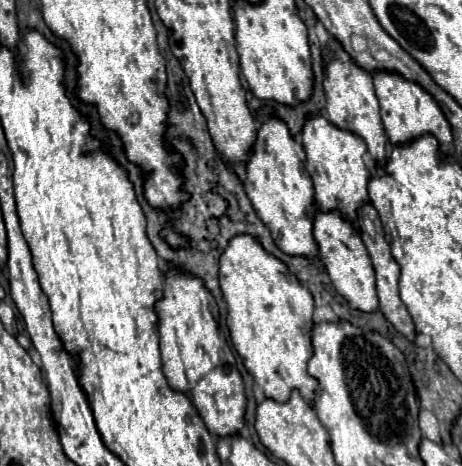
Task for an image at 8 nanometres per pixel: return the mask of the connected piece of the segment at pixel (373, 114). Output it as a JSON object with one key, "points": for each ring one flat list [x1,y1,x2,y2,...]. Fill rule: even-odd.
{"points":[[332,39,332,55,326,59,324,57,324,65,326,65,326,79,324,79,324,91,326,91,326,117,328,121,338,127,338,129,346,129,358,137,362,137,368,145,368,151,372,155,372,159,378,165,386,165,386,131,382,127,382,119,380,119,380,105,378,105,378,97,374,91,374,81,372,75,364,69,360,69,358,65,352,63,352,59,348,57,348,53]]}

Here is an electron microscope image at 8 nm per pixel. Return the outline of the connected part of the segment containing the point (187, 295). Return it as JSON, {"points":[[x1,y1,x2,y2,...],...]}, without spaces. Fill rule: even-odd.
{"points":[[168,273,164,279,164,297,156,303,156,313,160,317,162,371,168,385,192,401,212,435,238,435,244,425,246,393,236,359,218,327,218,307,212,293,196,277]]}

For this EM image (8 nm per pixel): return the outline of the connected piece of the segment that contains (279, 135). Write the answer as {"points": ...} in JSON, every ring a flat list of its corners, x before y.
{"points":[[270,109,258,111,258,119,262,127,258,129,254,155,246,165,246,195,252,201,256,215,270,229,270,235,282,253,314,259,318,255,318,245,312,235,316,201,312,179,304,167,306,153,302,145,290,137,284,121,270,115]]}

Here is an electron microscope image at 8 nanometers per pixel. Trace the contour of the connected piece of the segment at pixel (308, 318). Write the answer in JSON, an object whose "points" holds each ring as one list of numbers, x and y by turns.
{"points":[[232,237,232,241,228,243,228,249,220,257,220,289,228,305,226,325,230,329,230,341,238,351,246,371,264,389,264,395,272,401,284,403,296,389,308,403,312,403,318,381,306,371,308,359,312,357,312,325,314,325,312,321,314,301,308,289,304,289,300,281,292,277,292,273,288,273,288,269,284,269,282,261,276,261,276,257,260,249,260,245,252,241,252,237]]}

